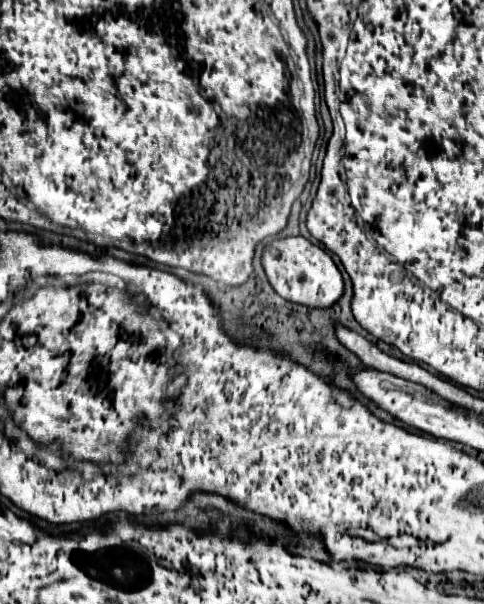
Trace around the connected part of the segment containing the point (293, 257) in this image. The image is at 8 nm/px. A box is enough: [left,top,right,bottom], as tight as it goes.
[262,236,344,308]

